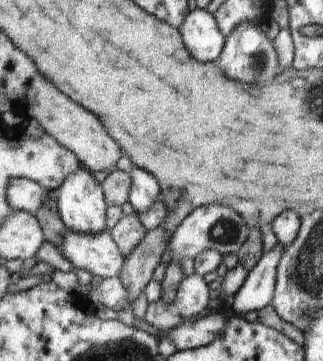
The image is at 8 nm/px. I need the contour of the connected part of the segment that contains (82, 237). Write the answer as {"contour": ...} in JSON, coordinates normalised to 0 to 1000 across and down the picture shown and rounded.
{"contour":[[[328,634],[288,648],[207,637],[176,690],[229,745],[266,748],[319,770],[362,767],[390,717]]]}

